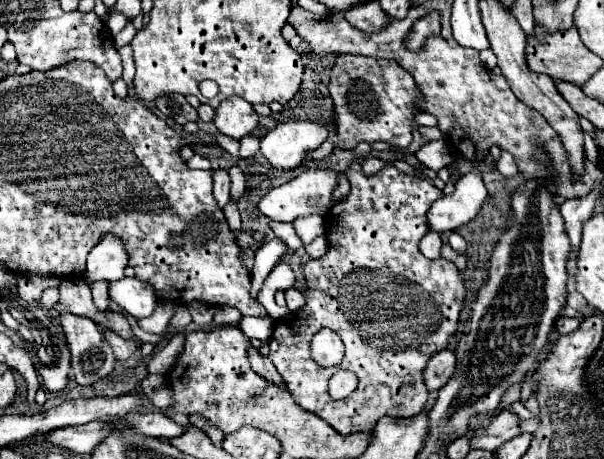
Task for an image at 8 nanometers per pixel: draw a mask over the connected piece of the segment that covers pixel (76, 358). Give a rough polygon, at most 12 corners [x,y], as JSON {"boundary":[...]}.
{"boundary":[[61,313],[79,385],[115,371],[117,359],[87,317]]}

